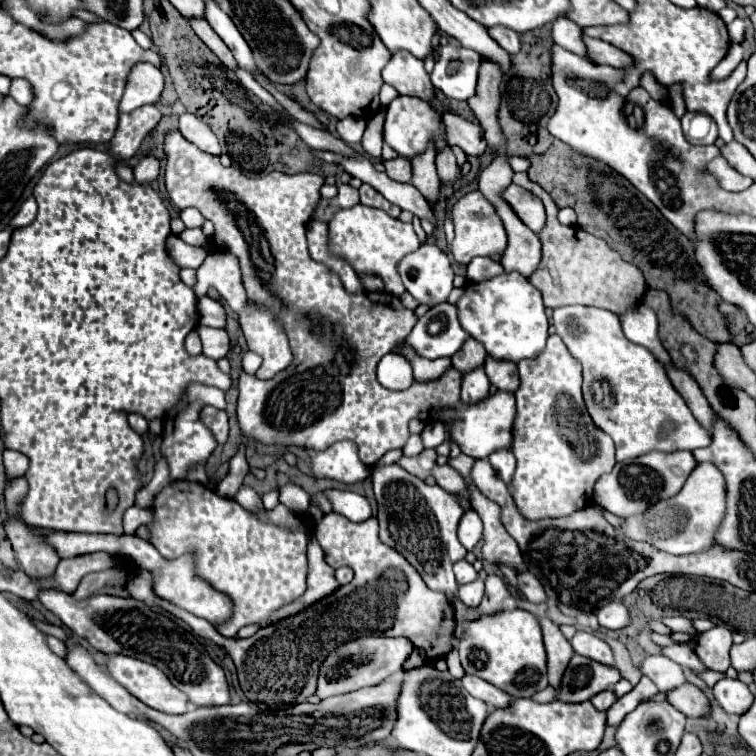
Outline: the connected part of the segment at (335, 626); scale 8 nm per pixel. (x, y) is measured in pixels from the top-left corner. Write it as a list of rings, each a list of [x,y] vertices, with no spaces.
[[[328,512],[316,524],[316,540],[324,550],[326,562],[332,566],[350,566],[354,570],[354,580],[306,610],[262,626],[250,638],[226,638],[218,634],[208,620],[202,620],[174,606],[172,602],[166,602],[164,598],[158,598],[154,594],[154,580],[148,570],[138,568],[132,574],[132,580],[128,580],[128,590],[130,596],[140,598],[148,606],[160,606],[182,618],[196,636],[224,646],[236,664],[240,688],[252,702],[292,706],[306,702],[306,698],[316,692],[318,670],[326,660],[326,654],[354,638],[406,636],[416,648],[426,652],[428,660],[446,656],[452,650],[454,612],[450,600],[444,594],[430,590],[416,568],[410,566],[402,554],[380,542],[377,518],[372,516],[366,522],[350,522],[348,518],[342,518],[342,514]]]

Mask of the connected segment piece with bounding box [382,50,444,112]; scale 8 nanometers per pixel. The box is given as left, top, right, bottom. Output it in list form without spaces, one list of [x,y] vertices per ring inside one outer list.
[[[400,50],[392,54],[392,60],[382,70],[382,78],[386,84],[390,84],[401,95],[418,96],[432,102],[432,106],[438,112],[444,112],[440,102],[434,98],[434,86],[430,82],[430,76],[424,70],[424,62],[414,58],[410,52]]]

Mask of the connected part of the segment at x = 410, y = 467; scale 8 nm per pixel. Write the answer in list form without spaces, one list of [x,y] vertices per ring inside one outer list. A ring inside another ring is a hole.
[[[422,450],[418,456],[414,458],[408,458],[408,456],[402,456],[398,460],[398,464],[408,470],[410,474],[418,476],[420,480],[426,480],[428,476],[434,476],[432,474],[432,468],[436,466],[436,452],[434,450]]]

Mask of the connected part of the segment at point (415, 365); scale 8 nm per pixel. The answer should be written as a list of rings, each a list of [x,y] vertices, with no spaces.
[[[406,340],[402,342],[402,346],[396,346],[394,352],[402,354],[410,362],[410,366],[414,370],[414,378],[420,382],[438,378],[450,366],[450,358],[436,358],[434,362],[430,362],[426,358],[418,358],[418,354],[414,354],[414,350],[410,350],[410,346],[406,346]]]

